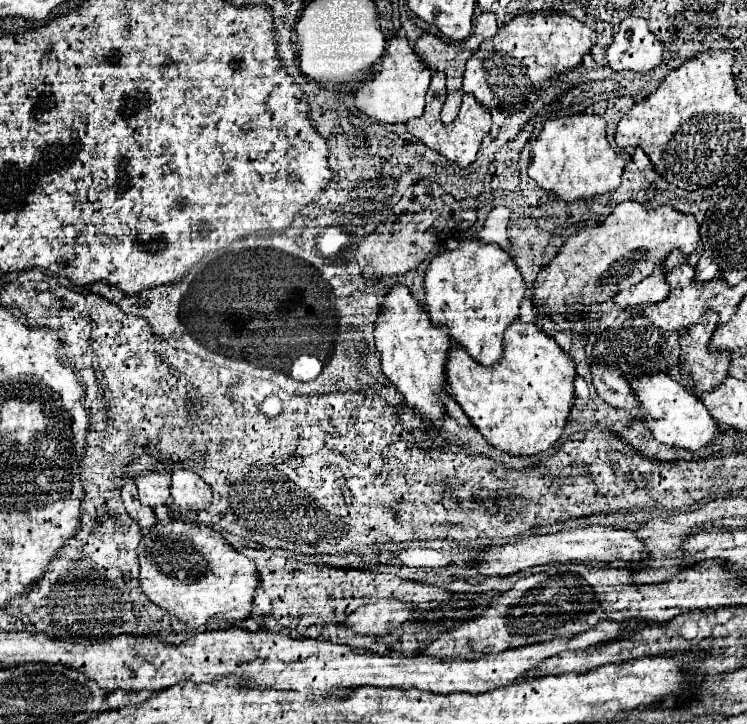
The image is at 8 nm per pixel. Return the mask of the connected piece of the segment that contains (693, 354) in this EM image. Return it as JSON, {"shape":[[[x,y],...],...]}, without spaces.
{"shape":[[[708,311],[704,321],[698,321],[696,325],[680,331],[680,383],[686,389],[702,391],[712,389],[720,385],[728,375],[728,353],[708,353],[708,339],[712,339],[712,333],[718,325],[718,315],[714,311]]]}

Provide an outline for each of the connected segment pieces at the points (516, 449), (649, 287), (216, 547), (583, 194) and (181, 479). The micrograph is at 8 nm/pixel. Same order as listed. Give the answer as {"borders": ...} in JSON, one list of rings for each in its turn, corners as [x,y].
{"borders":[[[[518,319],[504,331],[504,351],[502,359],[496,365],[484,367],[476,363],[464,347],[452,347],[446,361],[446,381],[450,385],[452,395],[456,397],[456,403],[462,407],[462,411],[468,415],[470,423],[484,435],[484,439],[512,455],[536,455],[548,447],[552,447],[566,425],[566,419],[570,415],[572,403],[574,403],[574,381],[576,369],[574,361],[566,351],[558,347],[558,343],[542,333],[534,323],[520,323]]],[[[664,263],[656,265],[654,273],[640,281],[638,285],[632,285],[620,293],[614,295],[614,303],[622,307],[634,307],[634,305],[646,305],[661,302],[668,297],[670,289],[666,283],[666,267]]],[[[158,523],[148,529],[148,533],[142,533],[142,543],[138,545],[138,561],[142,593],[154,605],[178,615],[180,621],[190,627],[216,621],[244,621],[252,609],[256,585],[260,583],[254,561],[228,545],[218,531],[196,523],[178,523],[178,527],[162,527],[162,523]]],[[[568,115],[544,123],[530,151],[528,177],[564,201],[588,199],[620,185],[626,161],[606,141],[606,121],[600,115]]],[[[172,471],[170,493],[174,503],[182,509],[204,509],[212,501],[210,485],[194,471]]]]}

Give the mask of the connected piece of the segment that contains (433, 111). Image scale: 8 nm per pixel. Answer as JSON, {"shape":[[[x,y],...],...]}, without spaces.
{"shape":[[[434,73],[432,75],[432,83],[430,83],[428,93],[426,93],[424,115],[418,117],[418,119],[406,121],[404,127],[412,129],[412,133],[416,133],[416,137],[420,137],[420,141],[424,141],[424,145],[432,145],[432,149],[440,149],[440,155],[444,153],[444,161],[448,157],[448,161],[456,161],[456,165],[468,165],[470,167],[472,161],[476,161],[482,137],[490,131],[492,117],[490,117],[490,111],[484,109],[484,105],[478,105],[476,97],[472,97],[470,93],[464,93],[460,115],[450,125],[444,125],[440,121],[440,109],[444,105],[444,95],[446,95],[442,77],[444,77],[444,73]]]}

